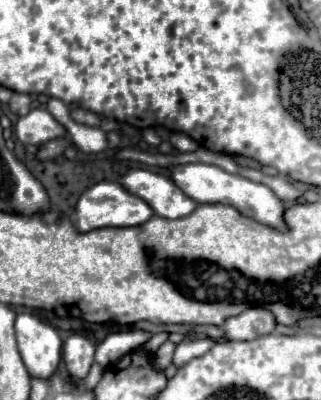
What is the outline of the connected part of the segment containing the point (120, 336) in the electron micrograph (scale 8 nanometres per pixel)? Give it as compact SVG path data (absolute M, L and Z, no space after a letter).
M120 330L108 334L98 346L96 346L96 362L102 366L112 366L118 362L124 354L138 348L140 344L148 342L152 334L146 330Z

